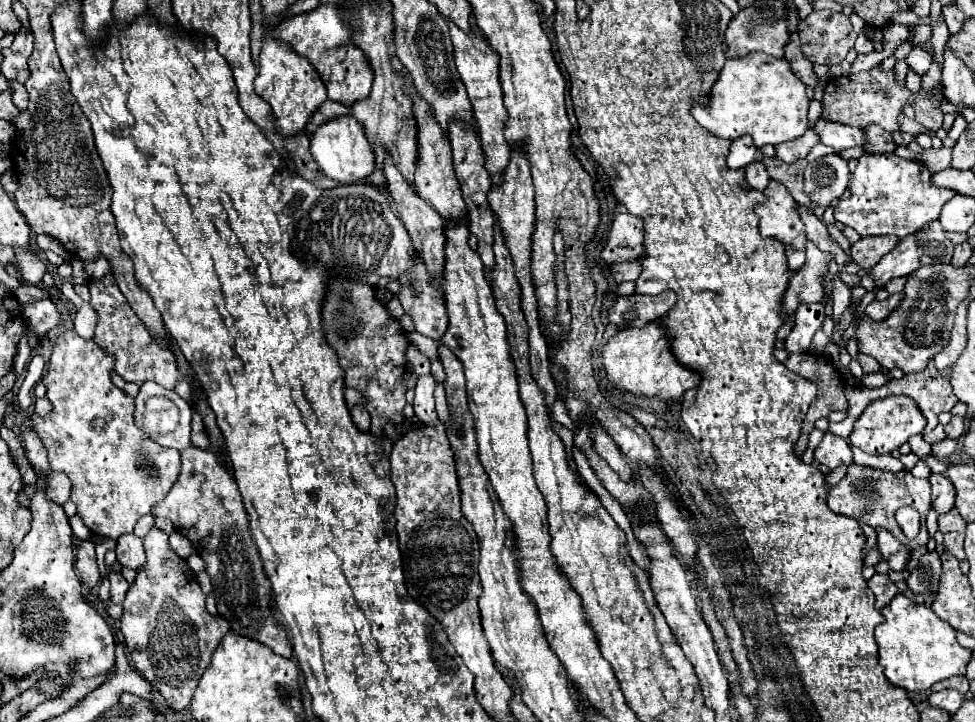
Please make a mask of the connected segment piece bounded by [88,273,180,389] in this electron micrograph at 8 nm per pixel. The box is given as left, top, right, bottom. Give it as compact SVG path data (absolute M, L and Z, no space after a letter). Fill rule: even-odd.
M106 273L102 279L90 279L88 281L88 289L92 295L90 305L98 313L98 325L96 325L94 341L100 345L100 349L104 353L114 355L114 359L116 359L114 371L120 377L124 377L126 381L142 383L146 379L152 379L152 381L164 385L166 389L174 389L174 385L180 377L178 367L176 367L176 357L172 355L172 351L156 345L152 335L146 331L142 321L134 315L132 307L126 303L126 297L118 289L118 285L112 281L114 281L114 277L110 273Z

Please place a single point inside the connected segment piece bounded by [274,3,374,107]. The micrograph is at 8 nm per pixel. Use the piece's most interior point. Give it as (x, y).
(322, 35)

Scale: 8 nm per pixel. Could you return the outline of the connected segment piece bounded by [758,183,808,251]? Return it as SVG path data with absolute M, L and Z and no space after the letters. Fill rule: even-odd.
M772 183L764 189L764 195L766 195L766 203L758 205L762 237L772 237L780 241L784 247L804 251L808 237L802 227L802 221L794 211L792 197L788 195L784 197L784 193L772 195Z

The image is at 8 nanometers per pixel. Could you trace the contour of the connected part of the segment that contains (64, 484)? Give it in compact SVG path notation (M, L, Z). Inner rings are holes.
M50 473L48 475L48 485L46 485L46 493L52 501L56 503L66 503L70 497L70 479L64 473Z

